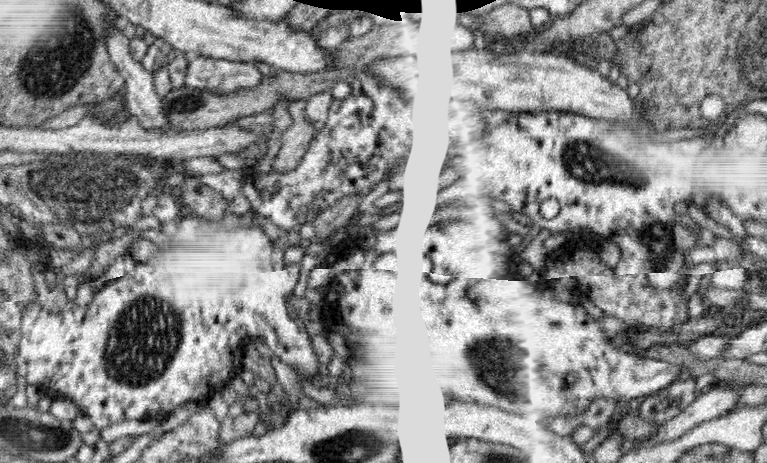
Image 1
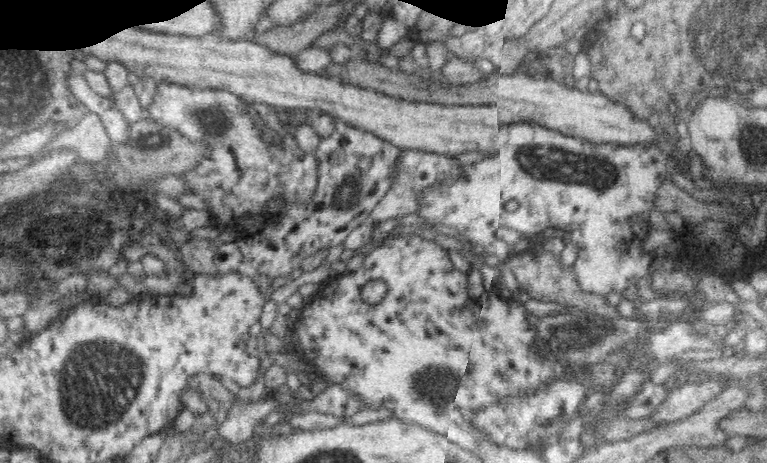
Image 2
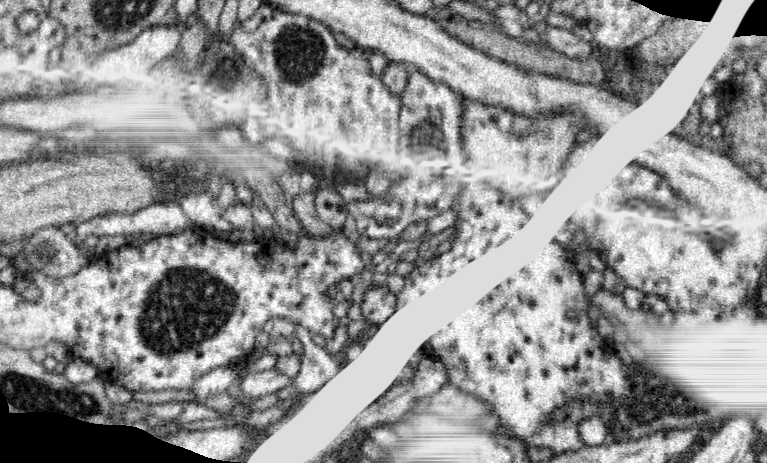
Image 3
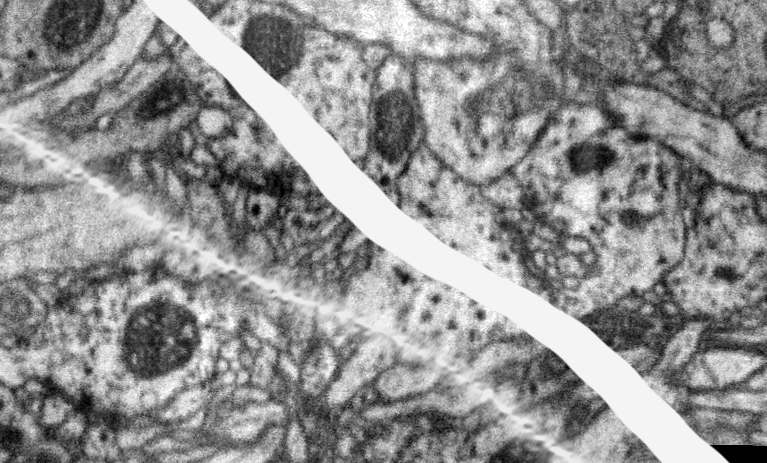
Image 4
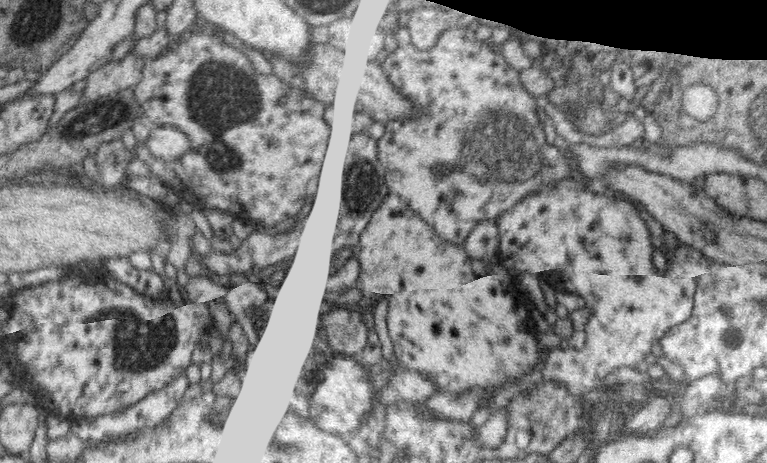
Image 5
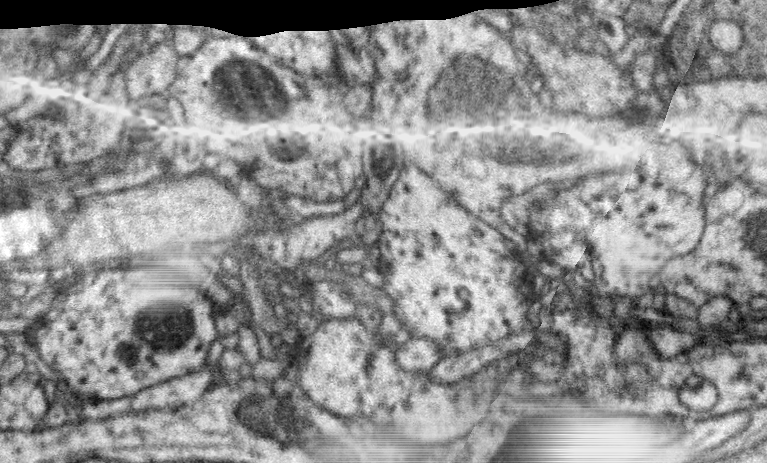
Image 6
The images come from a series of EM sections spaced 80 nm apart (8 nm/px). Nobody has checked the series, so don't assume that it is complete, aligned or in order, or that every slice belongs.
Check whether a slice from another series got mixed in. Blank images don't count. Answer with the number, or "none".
none

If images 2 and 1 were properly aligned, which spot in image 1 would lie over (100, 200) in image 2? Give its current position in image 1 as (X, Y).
(108, 160)

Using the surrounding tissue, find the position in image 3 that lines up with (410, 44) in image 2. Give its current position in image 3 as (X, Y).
(508, 2)

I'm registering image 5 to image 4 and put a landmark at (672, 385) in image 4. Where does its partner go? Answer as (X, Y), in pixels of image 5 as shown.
(669, 461)

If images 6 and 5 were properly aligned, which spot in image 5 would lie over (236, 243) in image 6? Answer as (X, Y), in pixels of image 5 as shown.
(179, 261)

